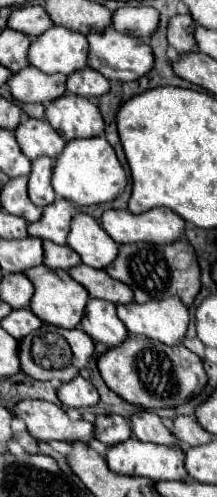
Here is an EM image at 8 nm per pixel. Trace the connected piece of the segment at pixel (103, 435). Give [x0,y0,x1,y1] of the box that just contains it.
[95,415,131,445]

